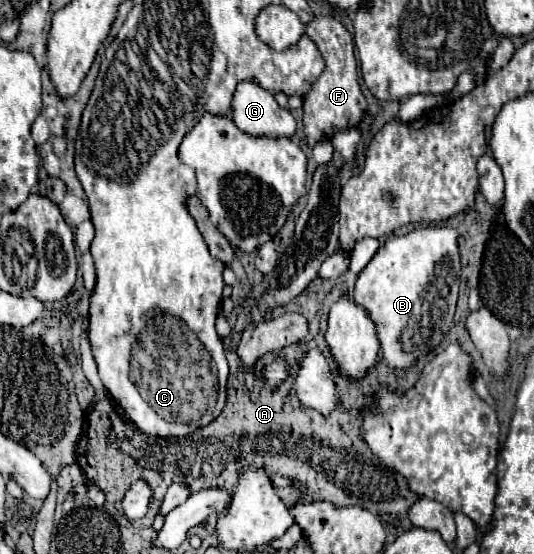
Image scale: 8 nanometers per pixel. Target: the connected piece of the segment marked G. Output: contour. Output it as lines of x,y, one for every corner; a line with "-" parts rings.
252,81
240,83
232,101
232,121
240,131
254,137
290,137
296,131
296,121
288,109
278,107
272,93

